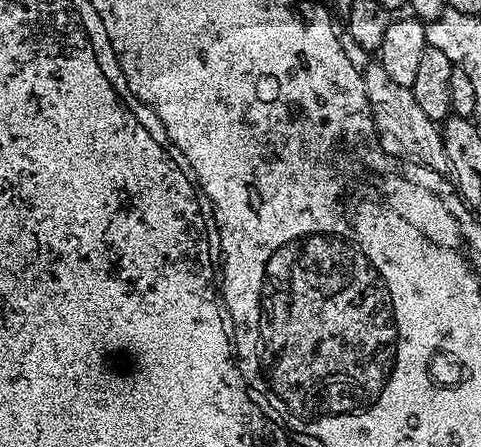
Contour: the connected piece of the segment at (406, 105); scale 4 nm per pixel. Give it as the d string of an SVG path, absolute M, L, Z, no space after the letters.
M372 61L372 64L370 64L368 67L365 66L363 68L362 74L364 76L364 84L366 85L366 93L371 98L372 103L374 103L374 105L372 107L372 111L374 111L374 119L375 119L375 123L376 123L377 134L382 137L387 136L386 133L388 133L390 135L392 141L391 141L391 143L390 143L390 141L388 143L389 148L396 153L405 154L408 159L410 159L412 157L418 157L419 162L422 162L423 160L427 160L427 163L431 163L431 165L433 167L435 167L436 169L438 169L442 172L447 172L449 170L449 166L448 166L448 158L446 157L446 149L445 149L445 145L444 145L443 134L441 133L441 130L439 129L439 126L437 125L437 122L434 122L433 120L431 120L428 117L428 115L426 115L426 113L424 113L424 111L420 108L420 105L417 103L416 97L414 97L414 95L411 91L411 88L399 85L396 82L394 82L393 80L391 80L391 76L389 76L389 74L386 73L386 69L384 69L378 61Z

